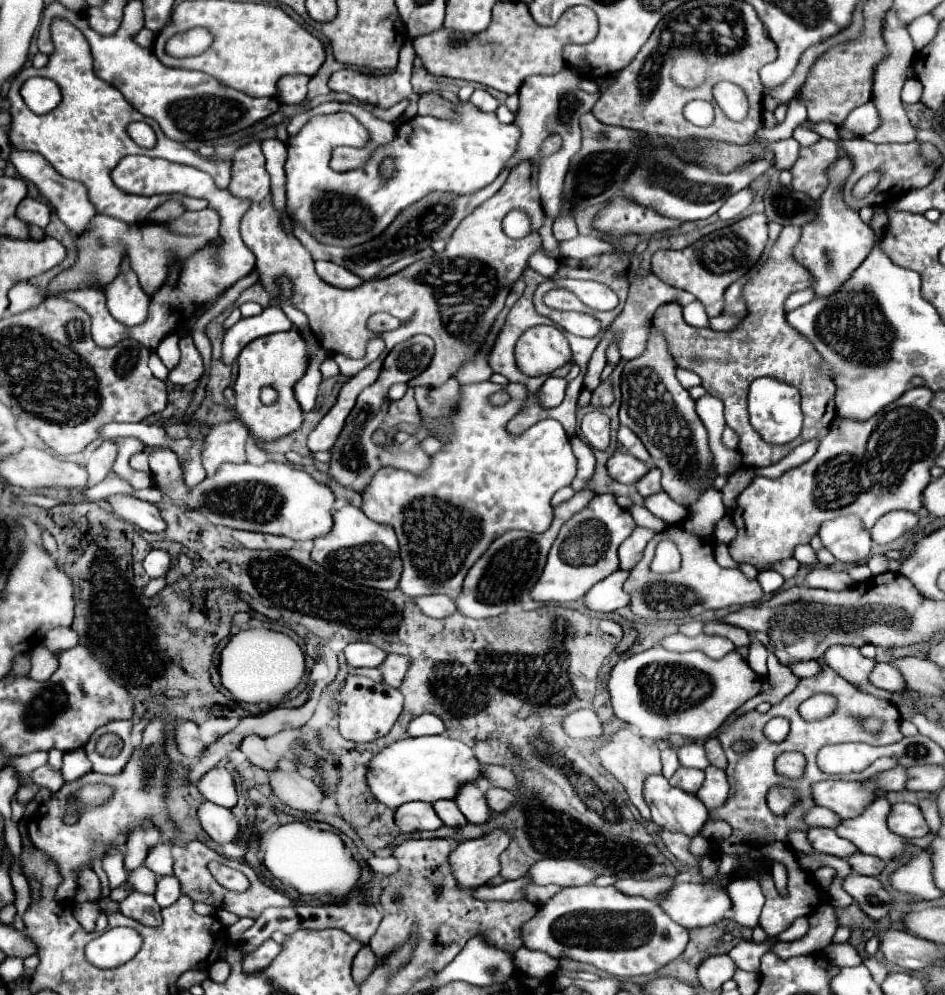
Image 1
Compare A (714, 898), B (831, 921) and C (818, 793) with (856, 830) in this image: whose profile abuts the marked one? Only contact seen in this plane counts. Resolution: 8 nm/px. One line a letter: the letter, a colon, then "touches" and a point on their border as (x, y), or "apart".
A: apart
B: apart
C: touches (861, 811)

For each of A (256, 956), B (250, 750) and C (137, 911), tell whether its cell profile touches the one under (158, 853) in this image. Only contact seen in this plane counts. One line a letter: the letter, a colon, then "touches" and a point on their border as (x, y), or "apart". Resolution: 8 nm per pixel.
A: apart
B: apart
C: apart

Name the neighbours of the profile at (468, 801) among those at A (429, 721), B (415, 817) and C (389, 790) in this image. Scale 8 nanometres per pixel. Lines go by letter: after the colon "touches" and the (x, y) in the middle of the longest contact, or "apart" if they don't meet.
A: apart
B: apart
C: touches (462, 784)

